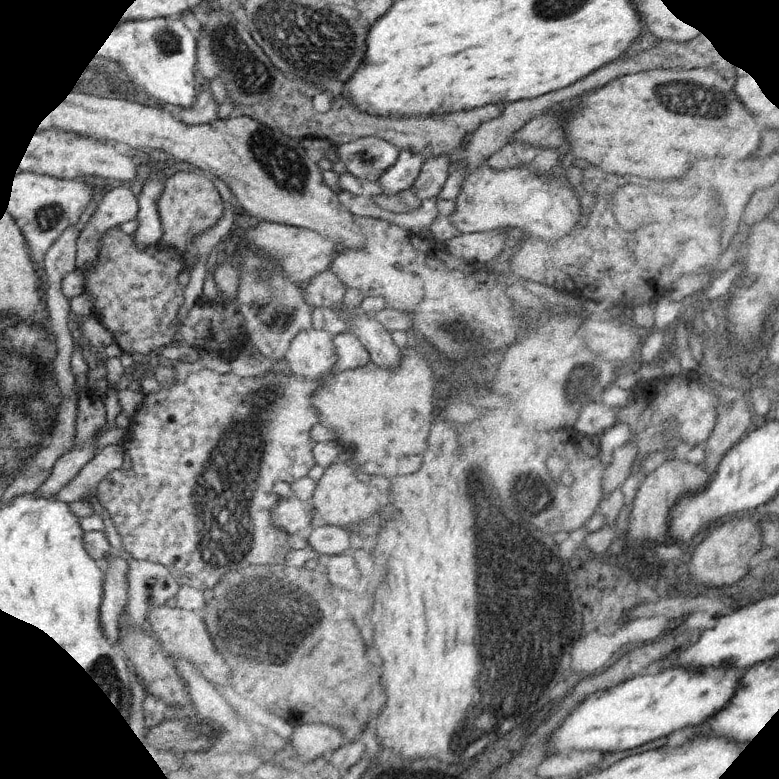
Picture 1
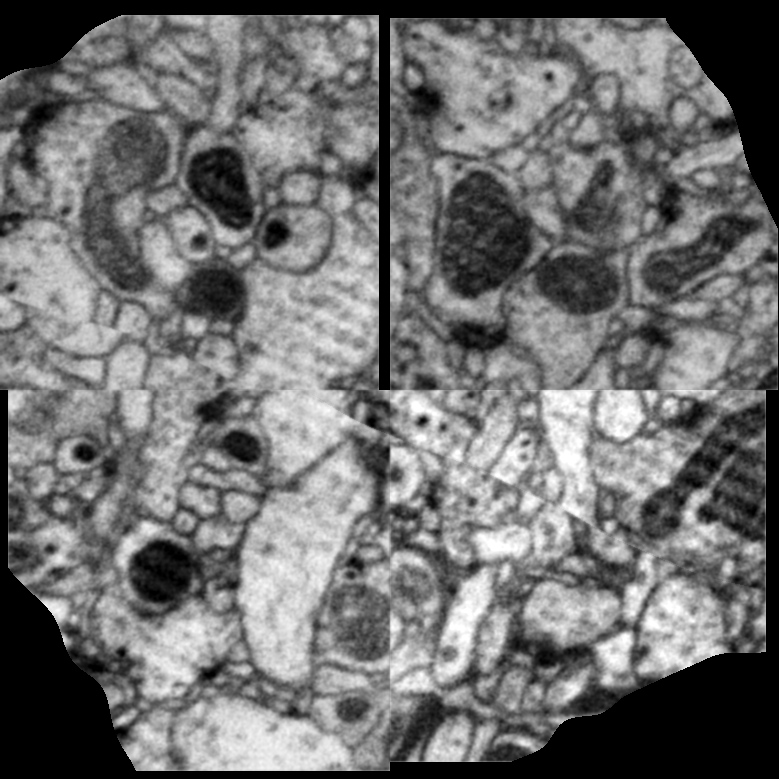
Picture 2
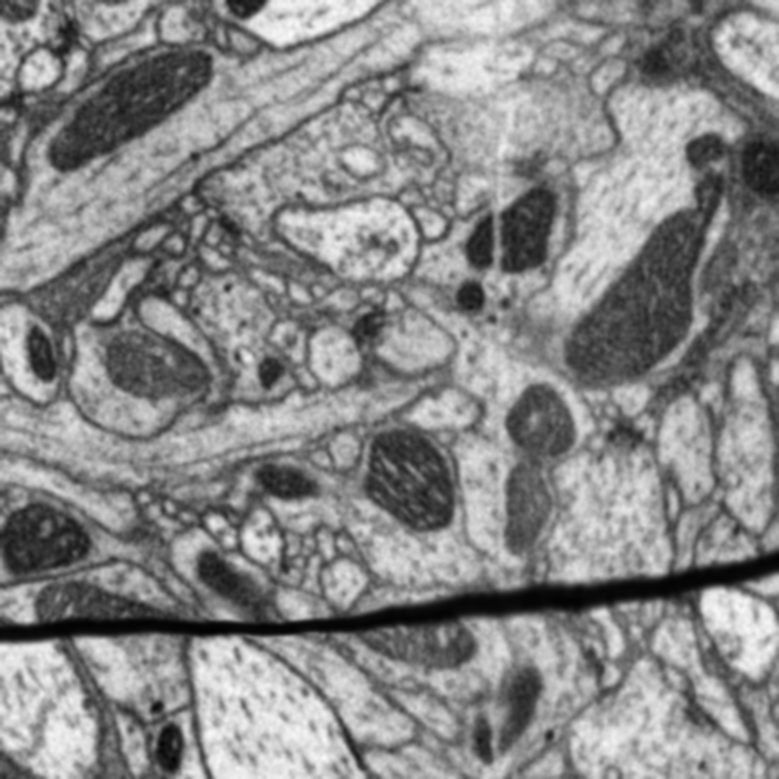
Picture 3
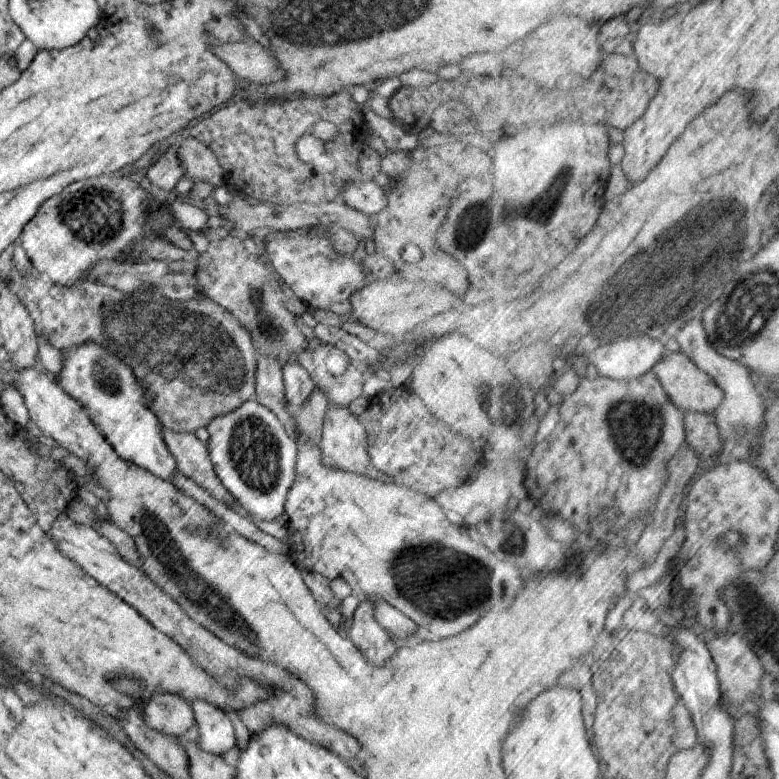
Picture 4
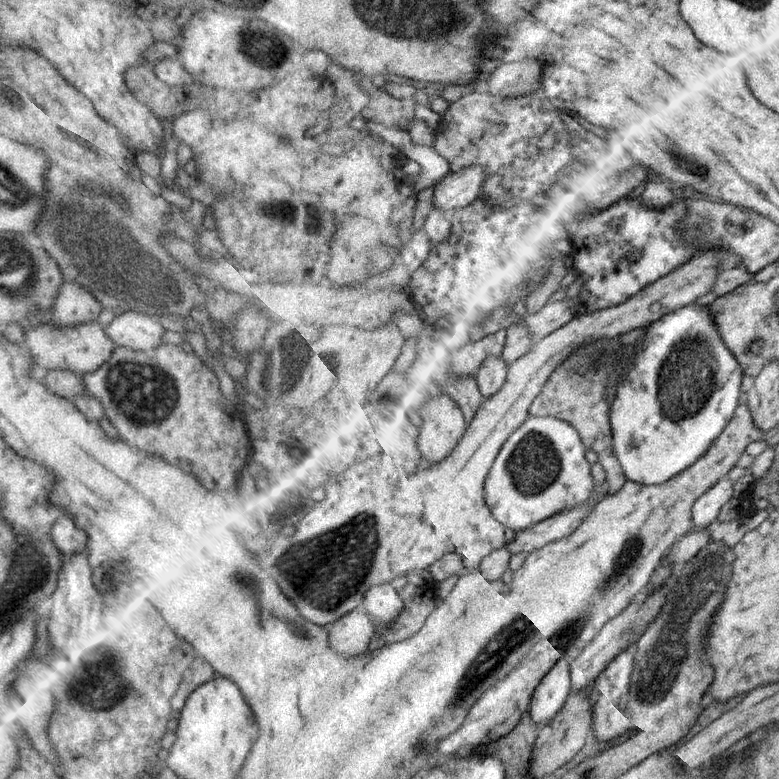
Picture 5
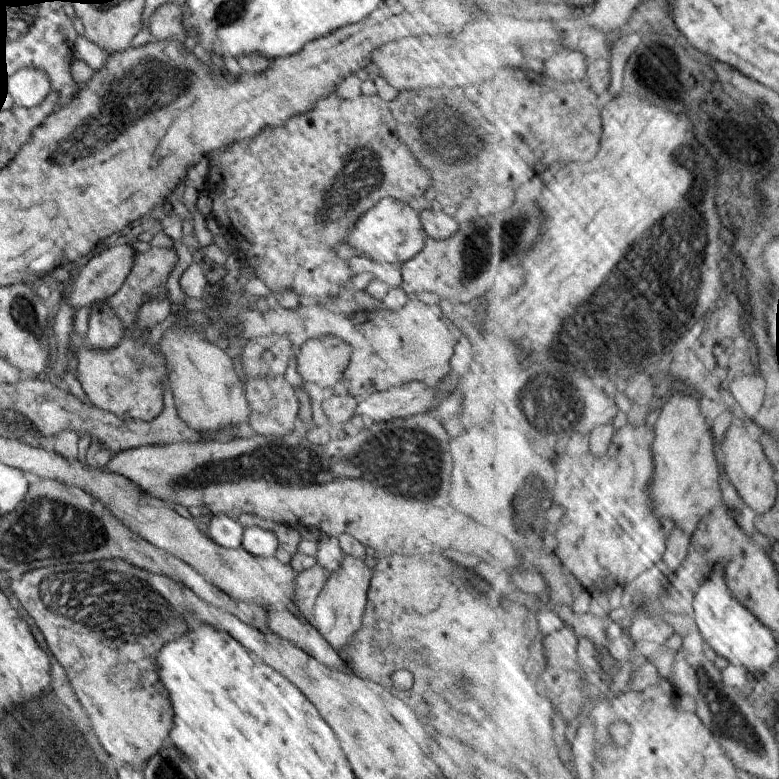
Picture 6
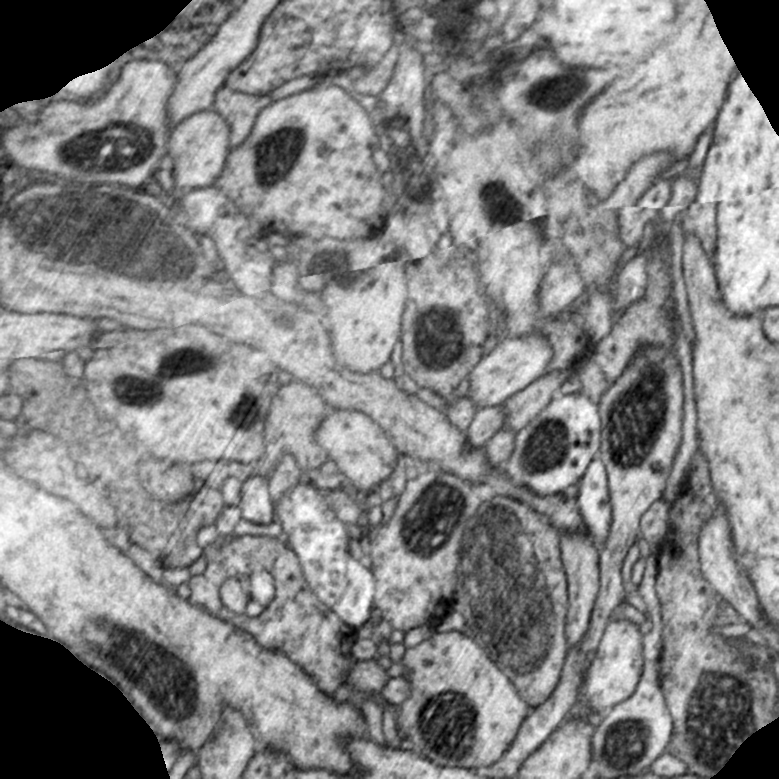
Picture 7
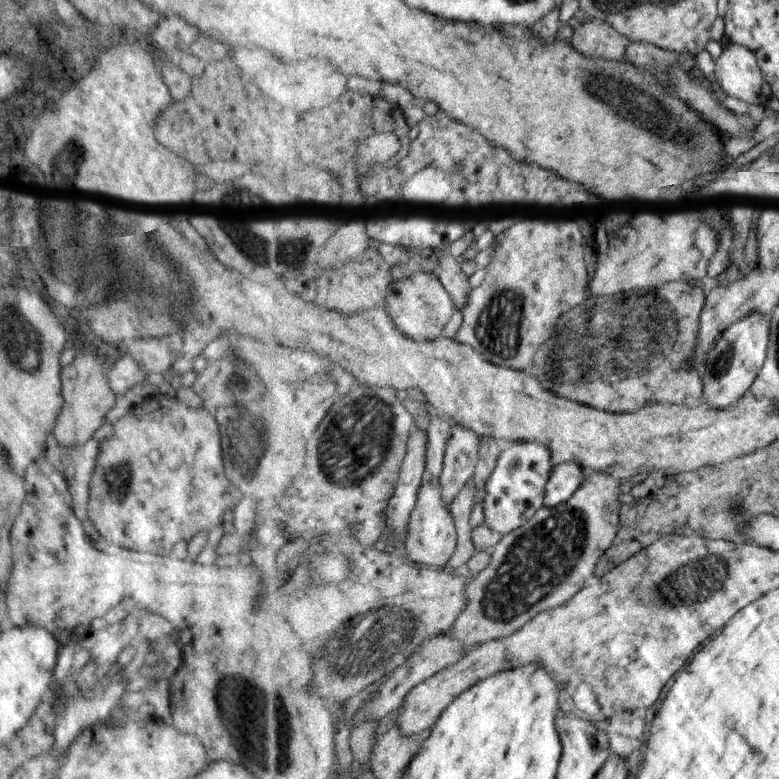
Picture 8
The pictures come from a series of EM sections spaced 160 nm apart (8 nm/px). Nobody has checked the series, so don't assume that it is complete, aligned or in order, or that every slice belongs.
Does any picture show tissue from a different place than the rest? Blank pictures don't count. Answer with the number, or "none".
2

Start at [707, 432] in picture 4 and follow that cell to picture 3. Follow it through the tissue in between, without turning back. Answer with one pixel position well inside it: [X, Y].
[691, 521]

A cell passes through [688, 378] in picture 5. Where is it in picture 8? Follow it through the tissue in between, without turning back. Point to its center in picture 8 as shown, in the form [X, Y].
[566, 479]

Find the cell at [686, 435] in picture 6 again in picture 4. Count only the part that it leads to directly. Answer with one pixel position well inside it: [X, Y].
[692, 389]

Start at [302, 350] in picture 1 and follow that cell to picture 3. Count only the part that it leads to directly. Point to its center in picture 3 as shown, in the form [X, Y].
[335, 356]

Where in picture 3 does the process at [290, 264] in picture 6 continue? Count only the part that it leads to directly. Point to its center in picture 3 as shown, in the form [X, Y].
[305, 167]

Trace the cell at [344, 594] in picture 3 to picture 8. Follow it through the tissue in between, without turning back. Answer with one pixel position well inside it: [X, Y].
[431, 538]

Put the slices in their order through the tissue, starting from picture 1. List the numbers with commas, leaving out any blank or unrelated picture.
1, 6, 3, 8, 7, 4, 5

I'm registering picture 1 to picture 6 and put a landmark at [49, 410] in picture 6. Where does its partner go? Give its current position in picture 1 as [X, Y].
[145, 151]

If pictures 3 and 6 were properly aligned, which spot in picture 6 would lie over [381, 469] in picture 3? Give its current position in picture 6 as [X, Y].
[379, 448]

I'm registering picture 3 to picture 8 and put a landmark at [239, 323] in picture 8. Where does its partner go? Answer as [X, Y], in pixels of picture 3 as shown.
[530, 360]

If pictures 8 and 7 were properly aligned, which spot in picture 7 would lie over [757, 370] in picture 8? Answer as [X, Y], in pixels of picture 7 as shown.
[624, 695]

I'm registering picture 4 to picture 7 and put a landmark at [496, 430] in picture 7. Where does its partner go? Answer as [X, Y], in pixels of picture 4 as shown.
[298, 438]

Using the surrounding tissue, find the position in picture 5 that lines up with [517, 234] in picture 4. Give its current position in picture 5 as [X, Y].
[278, 242]

